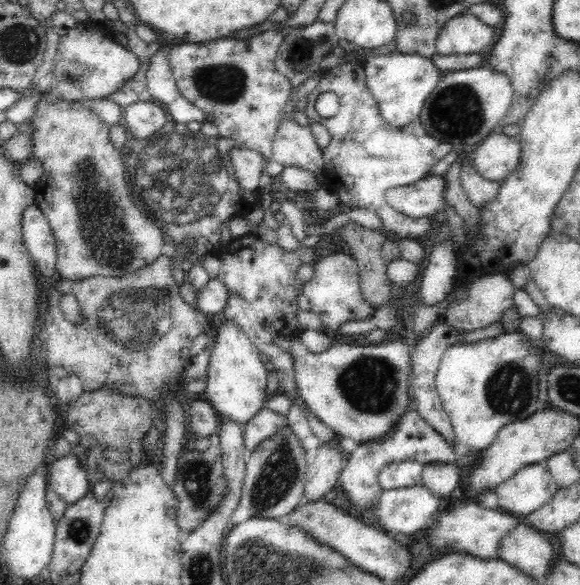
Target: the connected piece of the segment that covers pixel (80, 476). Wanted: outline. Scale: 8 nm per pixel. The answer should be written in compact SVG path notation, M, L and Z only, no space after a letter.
M72 451L47 463L47 484L69 505L80 501L91 489L83 463Z

